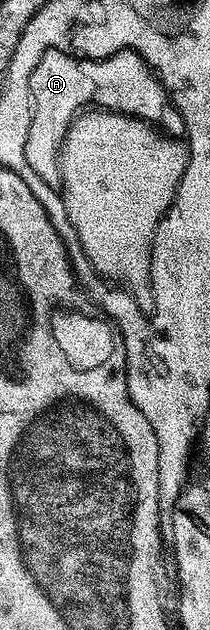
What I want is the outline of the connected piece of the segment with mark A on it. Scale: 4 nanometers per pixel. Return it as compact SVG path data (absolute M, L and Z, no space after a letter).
M47 51L30 77L32 120L30 133L26 137L26 161L30 164L30 169L34 169L36 178L41 179L49 189L61 186L60 150L68 136L68 130L81 112L93 102L93 82L85 78L79 63L80 60L75 55L67 55L64 51Z

